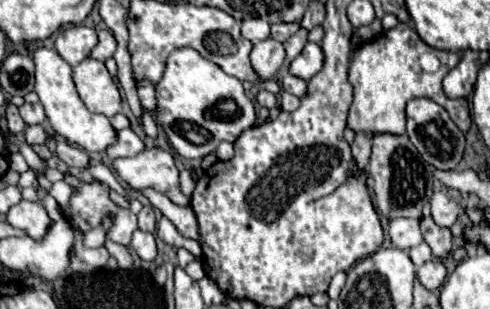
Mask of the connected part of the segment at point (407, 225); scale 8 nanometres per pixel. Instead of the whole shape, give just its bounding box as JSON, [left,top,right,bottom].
[388,217,422,251]

